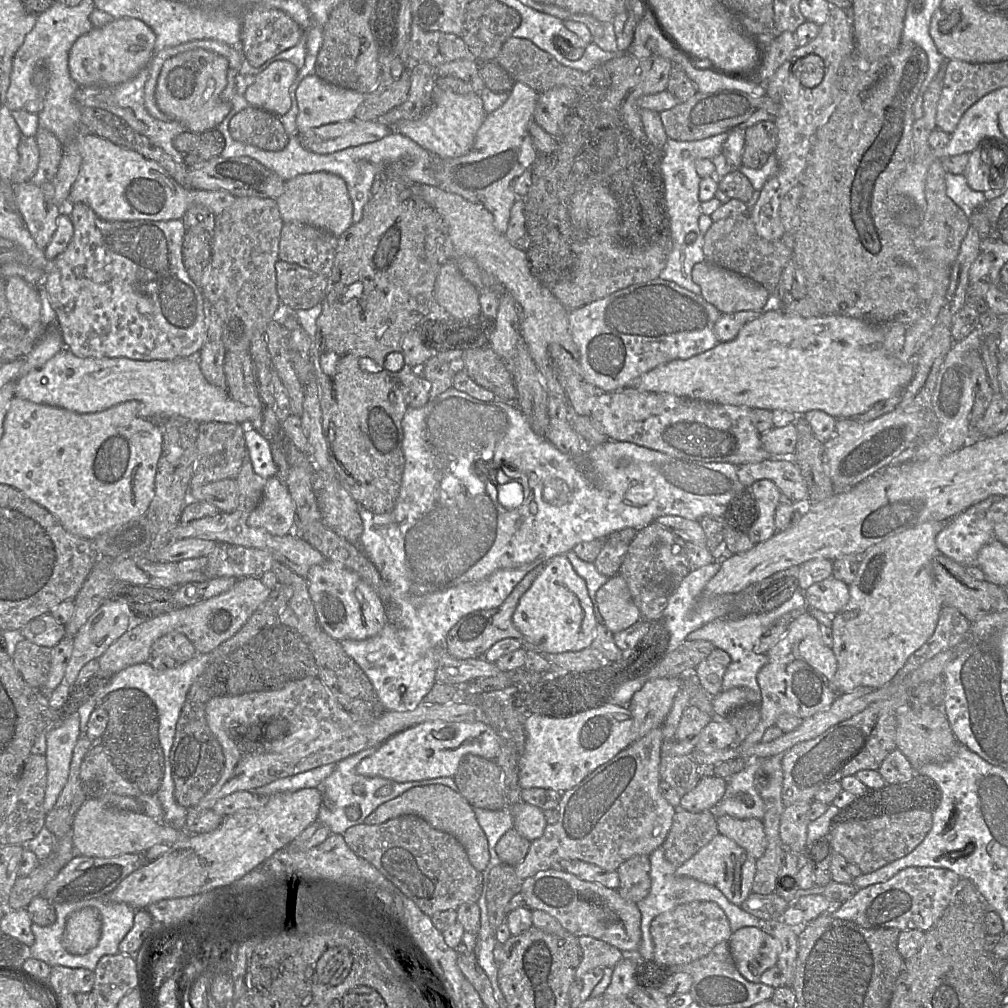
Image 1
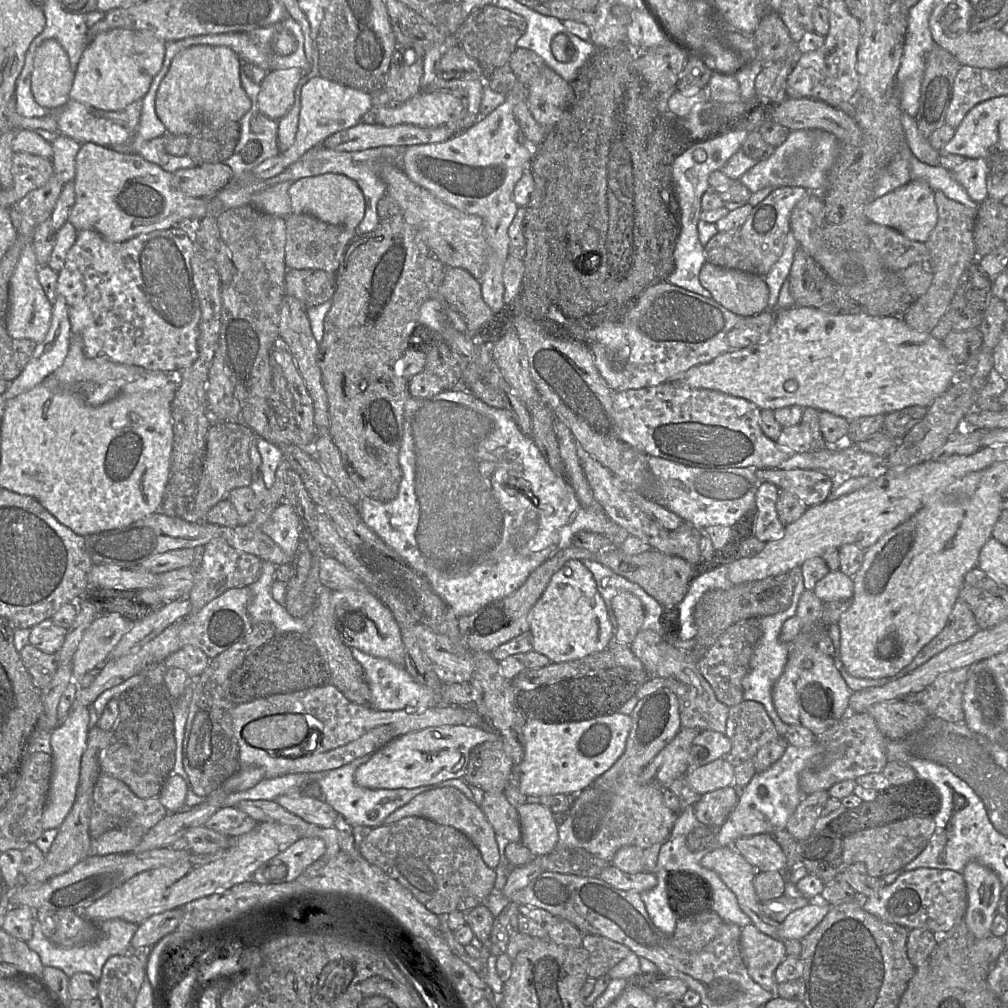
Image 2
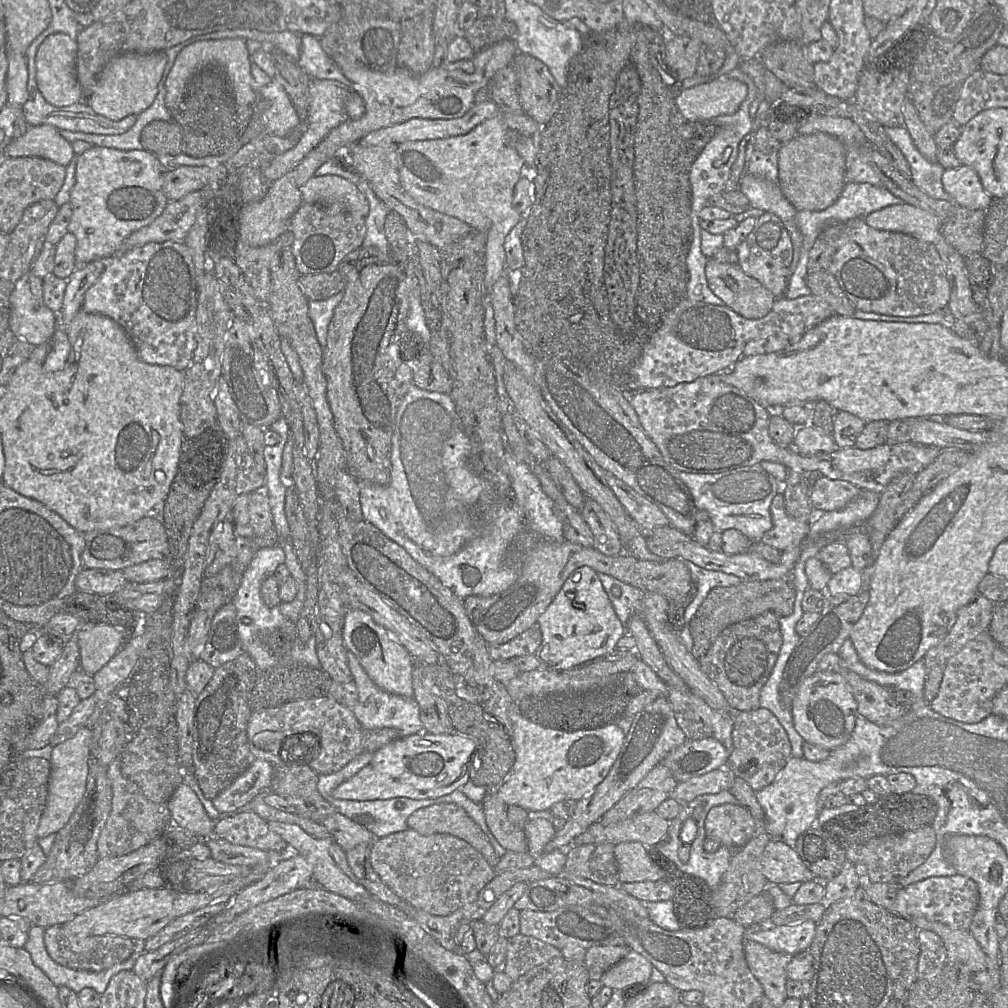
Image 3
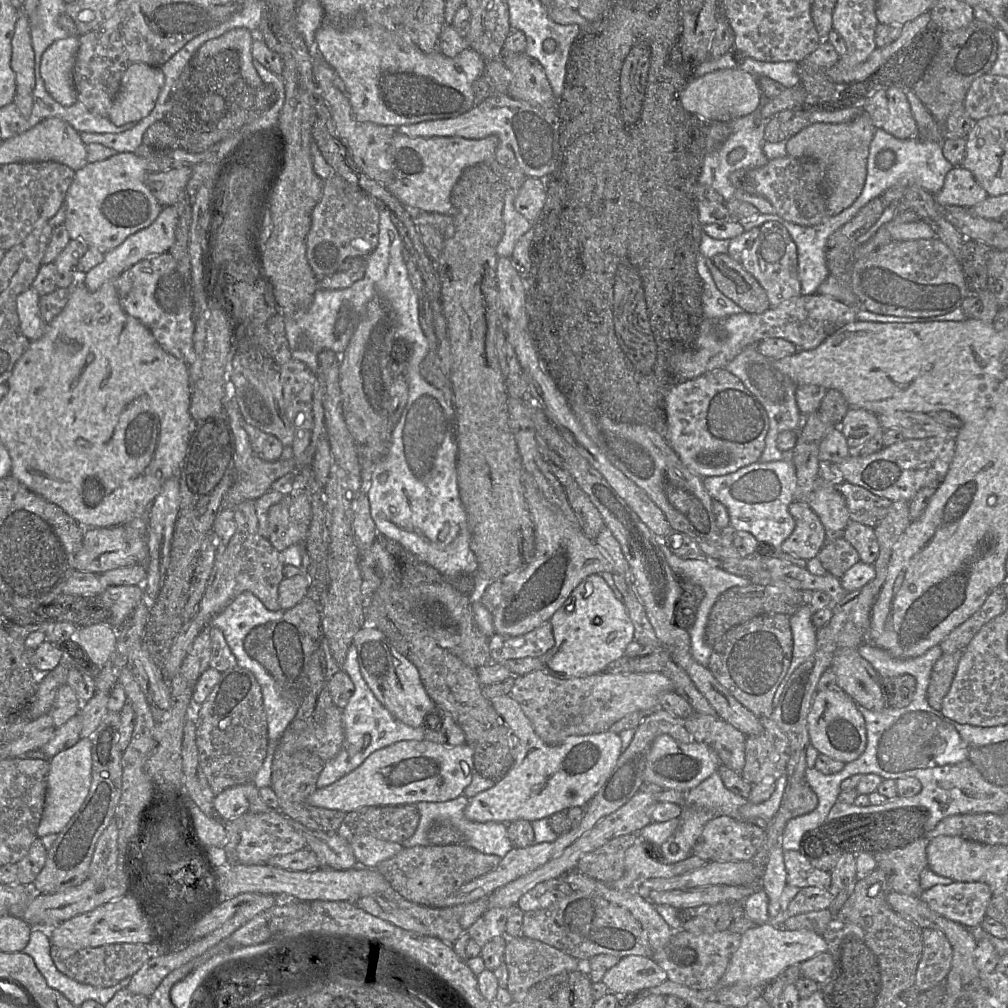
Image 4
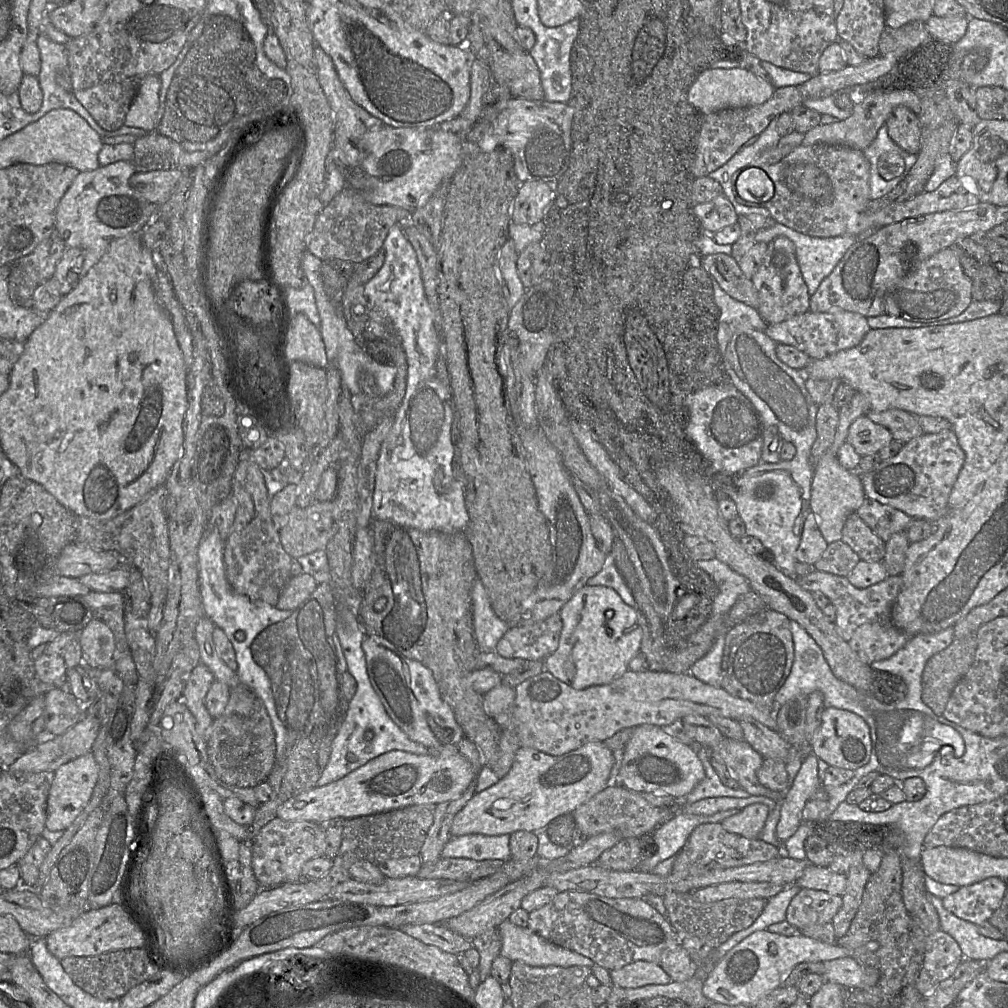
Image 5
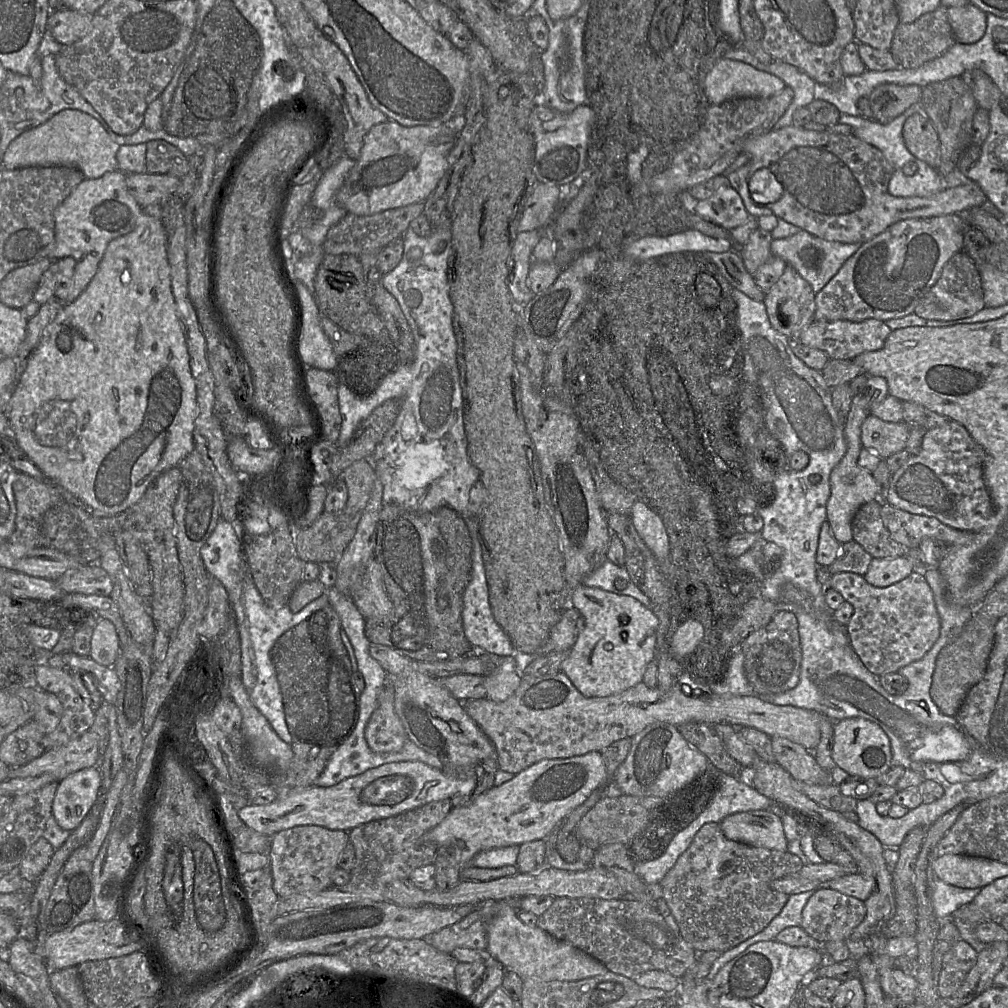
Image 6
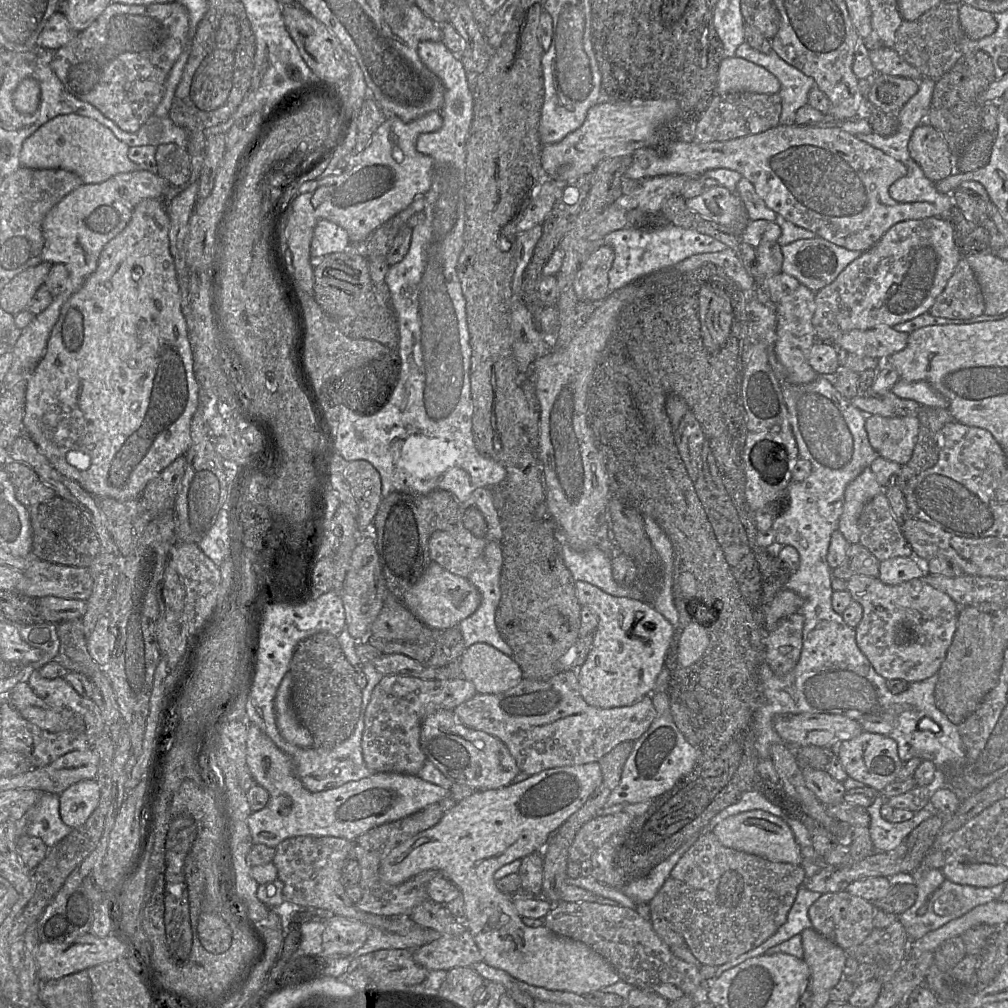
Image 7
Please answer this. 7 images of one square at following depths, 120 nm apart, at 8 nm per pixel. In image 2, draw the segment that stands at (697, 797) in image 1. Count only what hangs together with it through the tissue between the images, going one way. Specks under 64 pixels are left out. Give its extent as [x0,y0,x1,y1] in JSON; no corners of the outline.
[694,786,738,830]

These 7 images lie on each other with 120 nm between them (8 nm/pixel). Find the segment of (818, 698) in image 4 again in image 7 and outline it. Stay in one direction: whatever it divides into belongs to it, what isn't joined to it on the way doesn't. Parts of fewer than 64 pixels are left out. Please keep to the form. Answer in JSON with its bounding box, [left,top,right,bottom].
[835,731,904,791]

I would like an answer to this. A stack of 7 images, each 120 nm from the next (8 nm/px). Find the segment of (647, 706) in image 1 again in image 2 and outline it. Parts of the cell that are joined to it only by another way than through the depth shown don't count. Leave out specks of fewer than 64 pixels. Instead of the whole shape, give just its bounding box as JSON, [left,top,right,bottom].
[601,687,682,780]

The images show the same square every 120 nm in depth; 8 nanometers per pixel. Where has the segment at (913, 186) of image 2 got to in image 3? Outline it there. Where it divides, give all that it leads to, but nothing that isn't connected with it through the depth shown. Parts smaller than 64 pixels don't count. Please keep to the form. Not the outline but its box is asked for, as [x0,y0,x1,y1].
[864,202,941,243]

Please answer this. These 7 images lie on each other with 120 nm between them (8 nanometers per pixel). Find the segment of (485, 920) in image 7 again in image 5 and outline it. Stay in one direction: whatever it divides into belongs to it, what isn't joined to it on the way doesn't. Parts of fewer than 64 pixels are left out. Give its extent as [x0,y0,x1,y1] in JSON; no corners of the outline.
[451,741,613,966]

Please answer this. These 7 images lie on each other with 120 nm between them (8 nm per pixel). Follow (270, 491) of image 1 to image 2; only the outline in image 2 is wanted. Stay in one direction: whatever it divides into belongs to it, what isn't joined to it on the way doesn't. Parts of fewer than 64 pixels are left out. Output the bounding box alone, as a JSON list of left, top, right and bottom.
[262,500,302,559]

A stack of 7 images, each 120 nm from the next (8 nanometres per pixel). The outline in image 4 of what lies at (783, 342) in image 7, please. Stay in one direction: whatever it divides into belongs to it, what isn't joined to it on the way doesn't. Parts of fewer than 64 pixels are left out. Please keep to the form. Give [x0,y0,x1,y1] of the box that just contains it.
[740,221,802,308]

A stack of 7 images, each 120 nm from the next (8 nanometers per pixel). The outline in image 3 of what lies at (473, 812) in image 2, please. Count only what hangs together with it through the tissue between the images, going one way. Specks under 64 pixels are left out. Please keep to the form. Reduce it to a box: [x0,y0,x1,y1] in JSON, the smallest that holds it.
[408,803,500,867]

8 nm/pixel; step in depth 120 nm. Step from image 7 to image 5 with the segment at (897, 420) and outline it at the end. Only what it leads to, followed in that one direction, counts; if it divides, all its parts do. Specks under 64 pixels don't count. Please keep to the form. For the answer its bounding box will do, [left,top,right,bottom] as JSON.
[847,415,892,456]

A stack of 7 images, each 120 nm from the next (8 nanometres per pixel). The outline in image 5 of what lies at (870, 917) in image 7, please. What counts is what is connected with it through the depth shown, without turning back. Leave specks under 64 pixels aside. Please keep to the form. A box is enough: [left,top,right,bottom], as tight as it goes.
[785,888,842,929]

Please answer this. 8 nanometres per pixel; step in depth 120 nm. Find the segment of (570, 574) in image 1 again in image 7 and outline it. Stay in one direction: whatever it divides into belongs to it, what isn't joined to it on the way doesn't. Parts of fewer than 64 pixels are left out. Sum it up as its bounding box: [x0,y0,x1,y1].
[575,581,674,709]

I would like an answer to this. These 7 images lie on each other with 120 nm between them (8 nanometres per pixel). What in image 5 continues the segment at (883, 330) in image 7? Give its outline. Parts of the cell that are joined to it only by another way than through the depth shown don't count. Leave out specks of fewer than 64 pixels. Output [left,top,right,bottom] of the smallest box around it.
[765,310,871,359]

